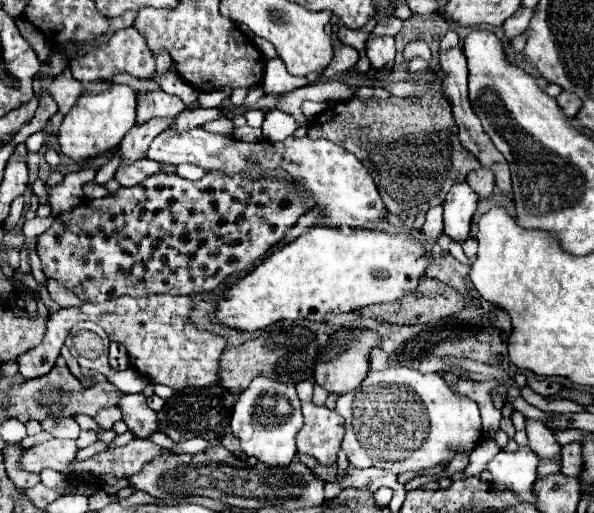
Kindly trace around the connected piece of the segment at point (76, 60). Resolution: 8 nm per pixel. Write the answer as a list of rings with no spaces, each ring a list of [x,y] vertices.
[[[129,27],[129,29],[123,29],[121,33],[115,33],[107,43],[103,43],[101,47],[93,49],[91,53],[87,55],[79,55],[79,57],[73,57],[71,61],[71,71],[73,71],[73,77],[79,79],[83,85],[85,85],[85,91],[103,91],[107,85],[95,85],[95,81],[103,81],[103,79],[109,79],[113,77],[115,73],[119,71],[125,71],[137,79],[149,79],[153,73],[155,73],[155,61],[153,61],[153,53],[151,49],[145,45],[145,39],[139,37],[139,33]]]

